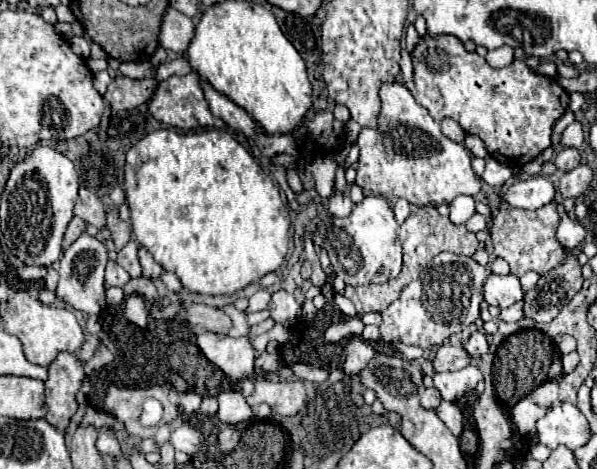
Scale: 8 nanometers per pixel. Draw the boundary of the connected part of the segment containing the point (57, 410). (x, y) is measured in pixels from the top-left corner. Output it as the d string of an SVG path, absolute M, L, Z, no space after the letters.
M61 351L49 365L49 377L45 381L45 419L65 431L73 413L77 411L77 393L85 379L83 361L75 353Z

